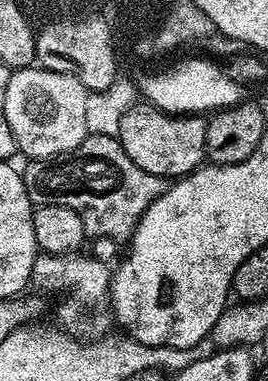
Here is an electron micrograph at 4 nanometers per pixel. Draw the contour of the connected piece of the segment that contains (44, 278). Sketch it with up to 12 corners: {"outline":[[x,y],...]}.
{"outline":[[39,253],[29,286],[66,291],[57,326],[82,341],[112,327],[112,271]]}

